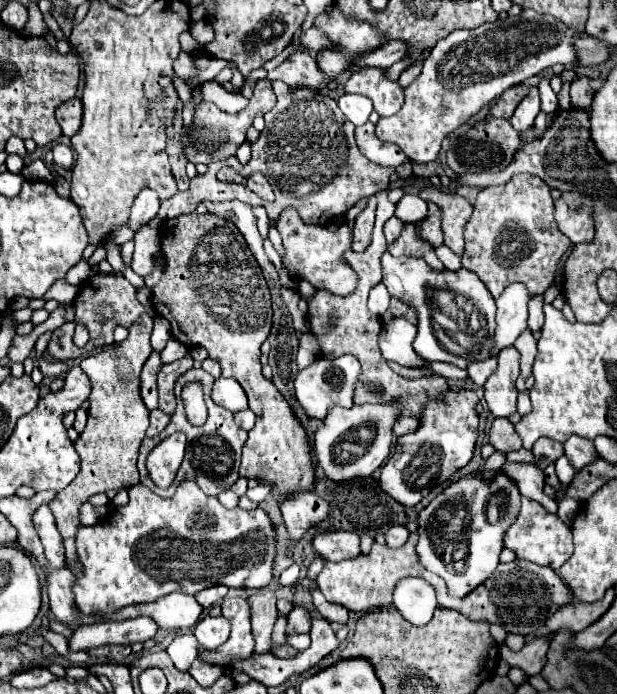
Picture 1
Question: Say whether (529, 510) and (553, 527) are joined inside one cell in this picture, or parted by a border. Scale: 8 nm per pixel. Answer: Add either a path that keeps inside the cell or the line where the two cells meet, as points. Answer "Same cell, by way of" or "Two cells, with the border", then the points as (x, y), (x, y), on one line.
Same cell, by way of (554, 526)

